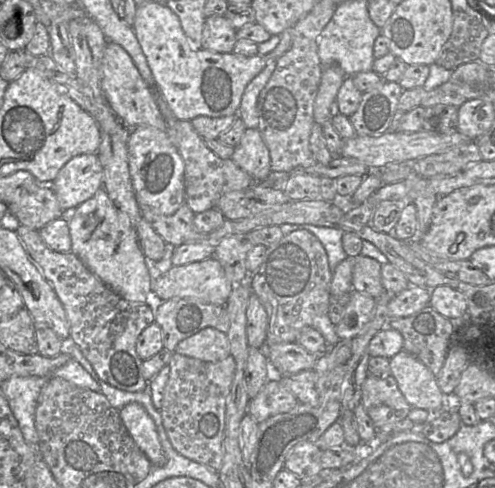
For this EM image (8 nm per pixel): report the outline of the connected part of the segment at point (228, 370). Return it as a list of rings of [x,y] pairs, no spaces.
[[[173,352],[167,366],[170,373],[159,410],[167,436],[179,454],[218,472],[223,462],[226,400],[235,360],[230,355],[219,362],[205,362]]]

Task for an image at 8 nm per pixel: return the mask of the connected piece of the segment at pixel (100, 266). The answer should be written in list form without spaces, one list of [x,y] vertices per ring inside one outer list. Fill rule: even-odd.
[[[101,188],[93,197],[86,200],[82,204],[80,204],[78,207],[76,207],[74,210],[72,210],[68,216],[68,223],[69,223],[69,231],[70,231],[70,237],[71,237],[71,252],[75,254],[104,284],[106,284],[108,287],[110,287],[113,291],[115,291],[119,296],[121,296],[123,299],[132,302],[132,303],[147,303],[150,302],[152,299],[152,284],[154,280],[153,271],[152,271],[152,265],[150,262],[155,261],[149,261],[140,246],[139,240],[138,240],[138,234],[136,228],[133,226],[130,218],[127,214],[121,212],[111,201],[109,198],[107,192]]]

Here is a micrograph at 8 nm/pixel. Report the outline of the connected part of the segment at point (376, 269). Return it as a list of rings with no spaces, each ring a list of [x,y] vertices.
[[[360,255],[355,257],[352,272],[352,288],[378,299],[384,292],[381,277],[382,264],[377,260]]]

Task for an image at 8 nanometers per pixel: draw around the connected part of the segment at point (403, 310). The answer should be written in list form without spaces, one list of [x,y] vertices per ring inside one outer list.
[[[409,285],[408,288],[396,294],[387,305],[388,320],[411,316],[430,305],[431,290]]]

